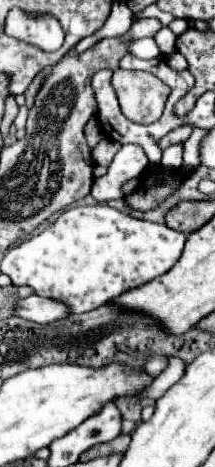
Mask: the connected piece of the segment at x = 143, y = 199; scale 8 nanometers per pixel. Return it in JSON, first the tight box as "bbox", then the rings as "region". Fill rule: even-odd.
{"bbox":[124,164,186,210],"region":[[[150,164],[142,172],[138,188],[132,194],[124,196],[124,202],[134,210],[154,210],[156,206],[160,206],[160,202],[164,202],[170,194],[180,188],[184,178],[186,176],[182,170],[170,170],[160,164]]]}

